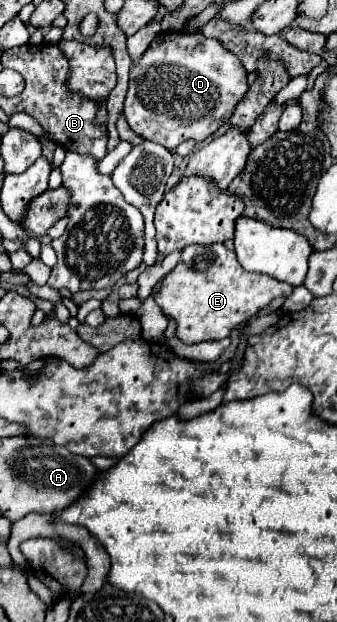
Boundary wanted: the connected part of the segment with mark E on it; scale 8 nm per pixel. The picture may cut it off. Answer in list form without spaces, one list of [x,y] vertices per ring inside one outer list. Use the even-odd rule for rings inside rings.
[[[213,243],[207,247],[185,247],[181,261],[169,275],[165,275],[153,299],[161,307],[161,311],[175,321],[175,335],[183,343],[193,345],[229,337],[235,325],[253,317],[275,297],[289,293],[293,293],[293,287],[289,283],[245,271],[233,251],[227,251],[221,243]]]

